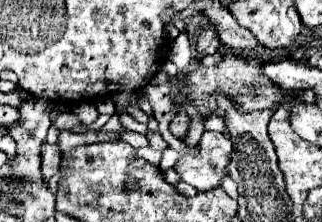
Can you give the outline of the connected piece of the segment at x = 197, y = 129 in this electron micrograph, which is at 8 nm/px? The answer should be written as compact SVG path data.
M184 104L184 108L188 112L191 120L189 132L184 140L185 144L189 147L197 146L204 130L203 118L198 114L196 108L192 104Z

